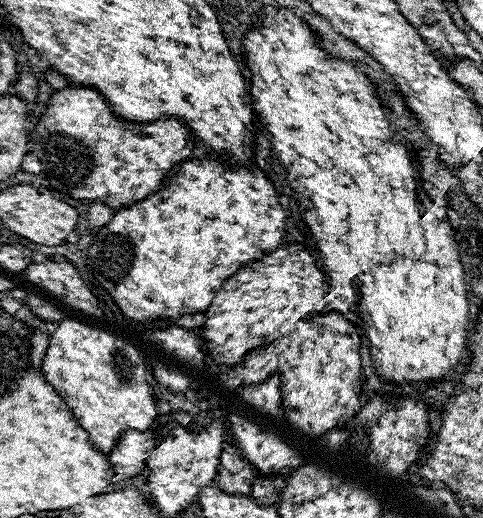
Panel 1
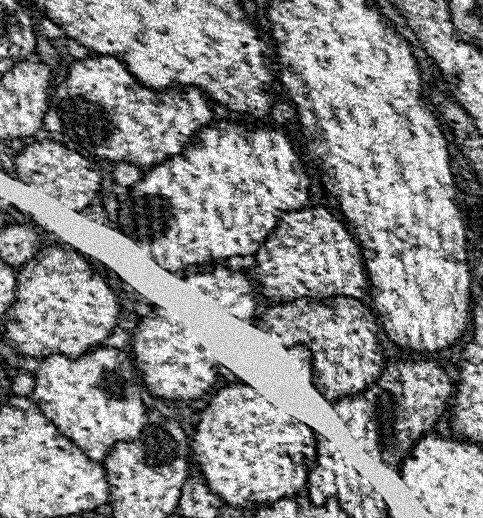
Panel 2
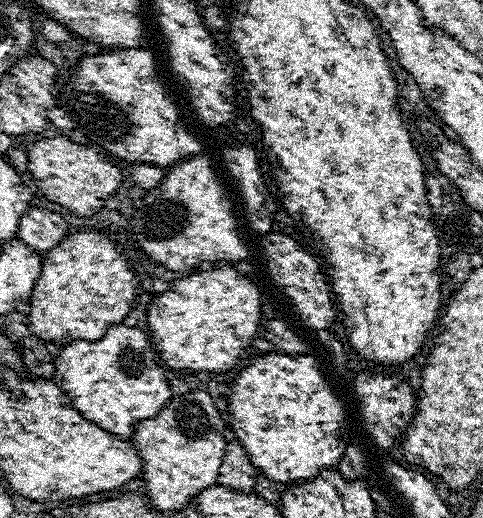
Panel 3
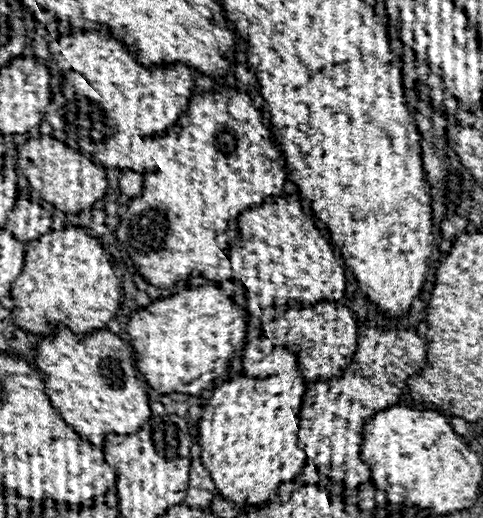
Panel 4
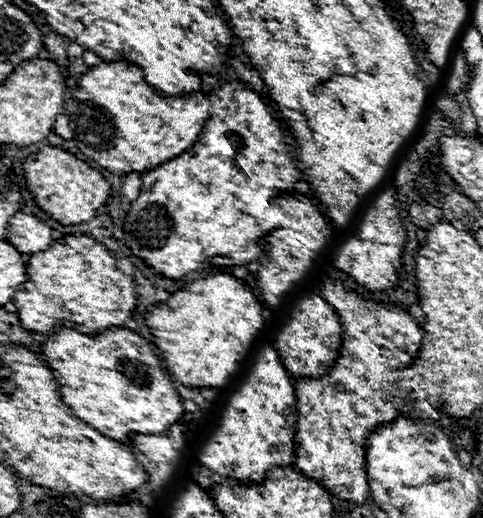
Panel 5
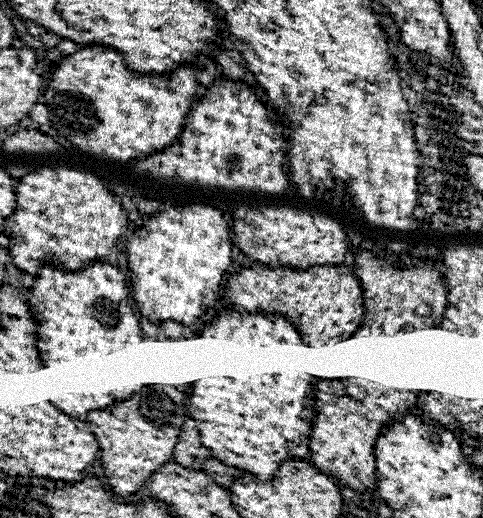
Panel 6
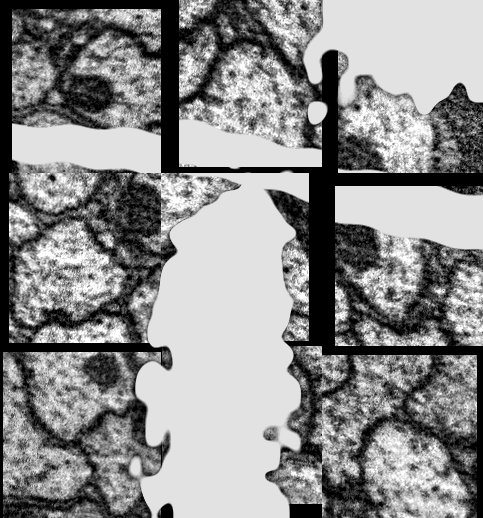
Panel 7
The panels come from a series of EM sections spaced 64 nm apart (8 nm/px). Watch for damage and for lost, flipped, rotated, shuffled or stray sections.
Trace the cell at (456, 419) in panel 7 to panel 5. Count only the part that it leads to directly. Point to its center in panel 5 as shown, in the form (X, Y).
(478, 347)

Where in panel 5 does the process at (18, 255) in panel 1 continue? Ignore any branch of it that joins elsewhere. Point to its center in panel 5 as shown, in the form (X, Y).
(29, 235)

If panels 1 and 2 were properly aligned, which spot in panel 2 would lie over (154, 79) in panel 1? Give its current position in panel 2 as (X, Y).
(164, 50)

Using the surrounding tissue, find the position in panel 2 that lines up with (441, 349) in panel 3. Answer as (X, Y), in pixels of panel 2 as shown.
(472, 333)

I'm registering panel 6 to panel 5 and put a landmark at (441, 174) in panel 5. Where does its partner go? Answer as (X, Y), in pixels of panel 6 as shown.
(466, 191)

